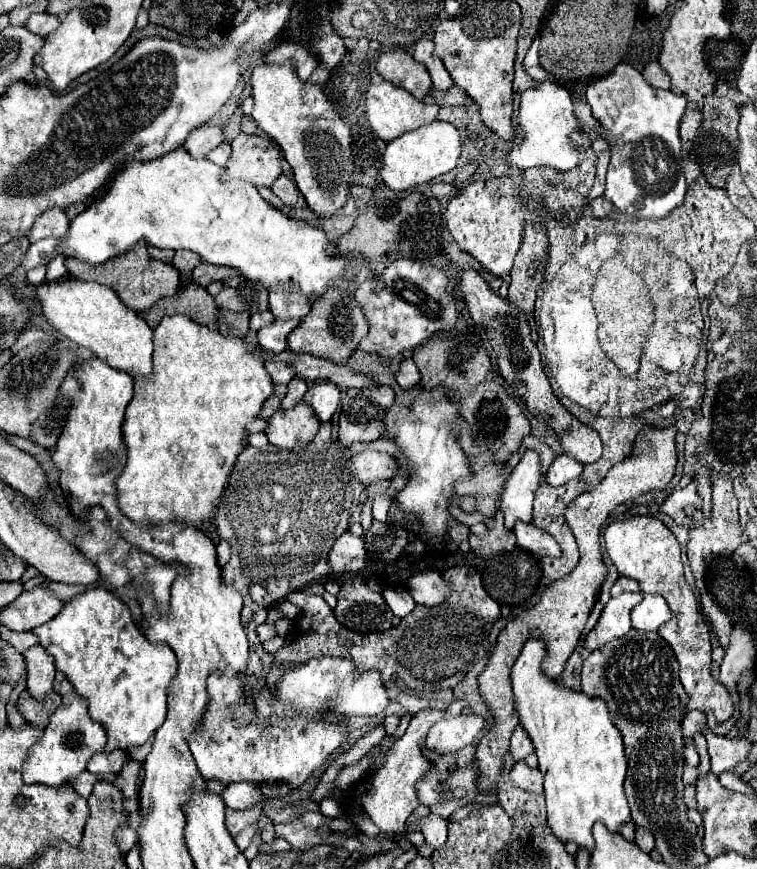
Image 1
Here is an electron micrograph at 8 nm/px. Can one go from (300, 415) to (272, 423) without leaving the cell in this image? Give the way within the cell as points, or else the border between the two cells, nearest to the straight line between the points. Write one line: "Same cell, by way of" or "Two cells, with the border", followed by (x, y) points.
Same cell, by way of (289, 426)

